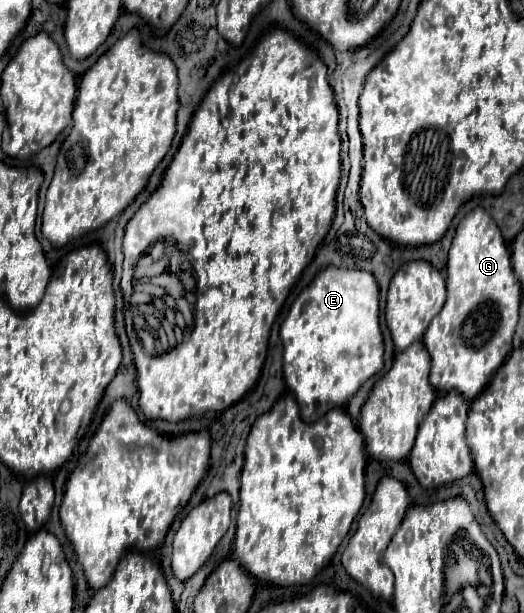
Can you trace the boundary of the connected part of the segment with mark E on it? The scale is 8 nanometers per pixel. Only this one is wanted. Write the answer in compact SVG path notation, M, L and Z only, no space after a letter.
M328 266L320 270L314 280L300 292L280 328L280 338L284 344L284 378L290 390L296 394L304 422L316 422L332 406L346 406L354 392L370 376L382 370L384 342L378 318L378 284L376 278L364 270L344 270Z

